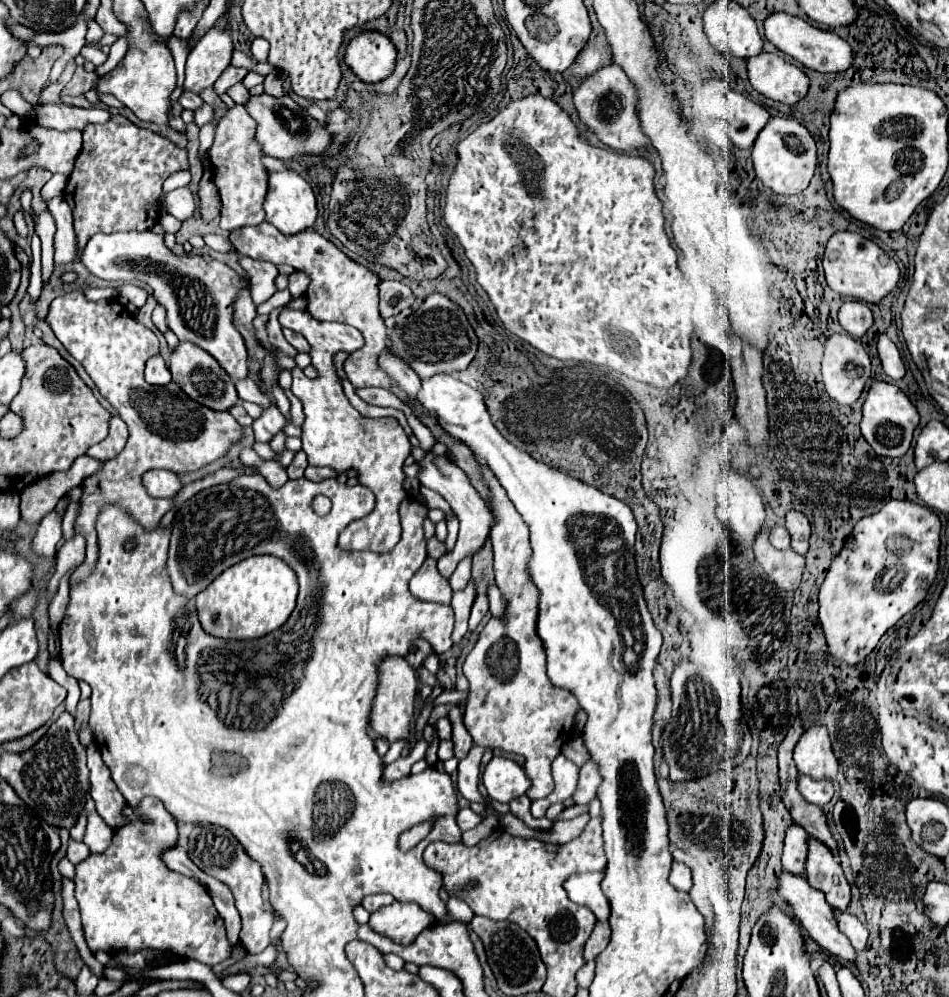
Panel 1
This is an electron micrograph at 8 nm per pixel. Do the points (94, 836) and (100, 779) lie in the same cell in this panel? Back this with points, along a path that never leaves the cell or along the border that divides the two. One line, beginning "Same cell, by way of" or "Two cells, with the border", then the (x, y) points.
Two cells, with the border (88, 794), (90, 794), (91, 799), (93, 799), (94, 801), (96, 812), (102, 817), (102, 820), (104, 820), (104, 822), (113, 830)

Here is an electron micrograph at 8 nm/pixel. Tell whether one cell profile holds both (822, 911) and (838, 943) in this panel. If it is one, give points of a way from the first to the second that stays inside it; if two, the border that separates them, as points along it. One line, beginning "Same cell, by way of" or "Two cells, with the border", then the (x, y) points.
Same cell, by way of (825, 924)

